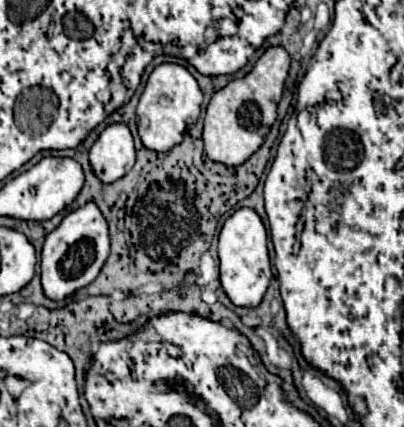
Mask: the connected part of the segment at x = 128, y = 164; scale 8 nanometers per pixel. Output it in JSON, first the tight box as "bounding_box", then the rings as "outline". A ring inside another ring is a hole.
{"bounding_box":[88,124,136,184],"outline":[[[110,124],[92,144],[88,158],[94,174],[104,184],[120,180],[126,172],[130,172],[136,160],[134,140],[128,126]]]}

